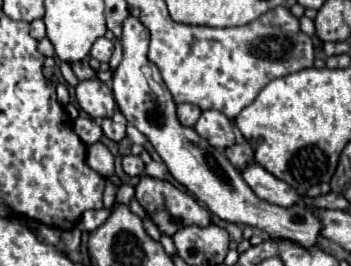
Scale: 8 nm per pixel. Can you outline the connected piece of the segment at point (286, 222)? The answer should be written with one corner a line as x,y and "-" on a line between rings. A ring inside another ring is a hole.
129,16
123,22
121,42
125,44
125,56
113,74
113,98
117,102
117,108
127,118
127,122
133,124
153,144
161,160
167,164
171,176
221,220
255,226
269,232
273,238
289,238
305,248
313,246
321,230
321,224
315,218
315,214
307,210
307,206
281,208
257,198
255,192
247,188
247,182
229,164
229,160
223,156
221,150
213,148
193,128
187,128
179,122
177,104
171,92
167,92
159,68
155,68
155,64
151,64
147,58
149,32
139,22
139,18
-
133,44
137,46
135,50
-
145,64
147,64
147,74
143,70

